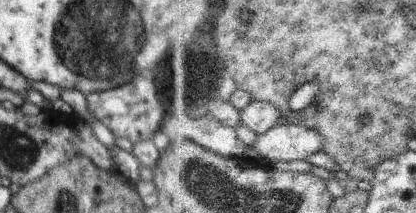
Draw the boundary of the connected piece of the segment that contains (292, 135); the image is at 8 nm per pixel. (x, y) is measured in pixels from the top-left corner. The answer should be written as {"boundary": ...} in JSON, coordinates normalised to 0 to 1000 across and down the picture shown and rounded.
{"boundary":[[[688,587],[654,601],[625,634],[606,685],[620,723],[661,761],[740,756],[779,695],[779,629],[731,592]]]}

